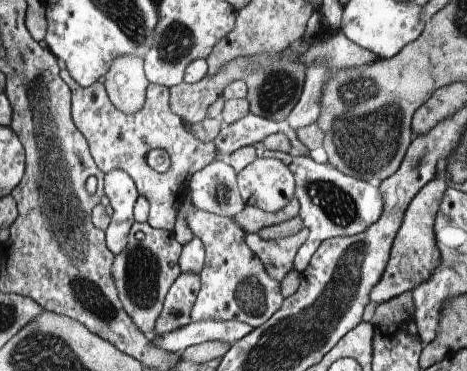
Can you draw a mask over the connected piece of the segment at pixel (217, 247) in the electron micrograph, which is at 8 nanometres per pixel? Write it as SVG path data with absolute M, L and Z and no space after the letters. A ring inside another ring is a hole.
M196 208L187 215L187 224L192 233L205 245L205 267L200 271L201 291L197 293L197 301L191 311L192 321L200 320L236 320L247 323L253 328L265 324L282 307L285 298L280 292L280 282L272 279L265 270L260 258L245 242L244 231L234 218L205 212Z

